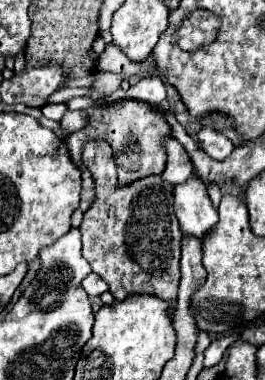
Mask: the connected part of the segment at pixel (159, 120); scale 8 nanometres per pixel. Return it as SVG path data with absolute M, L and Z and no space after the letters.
M123 100L113 106L93 106L93 108L87 108L87 112L91 116L89 126L67 138L69 154L73 162L79 166L79 170L83 172L83 190L81 190L81 206L79 206L83 212L87 212L95 200L95 182L89 168L83 164L83 158L81 158L85 142L105 140L111 144L115 162L117 162L119 186L127 186L135 180L141 180L151 174L161 174L165 170L165 148L161 148L161 138L169 136L169 126L165 122L165 116L161 112L155 112L153 106L147 102Z

